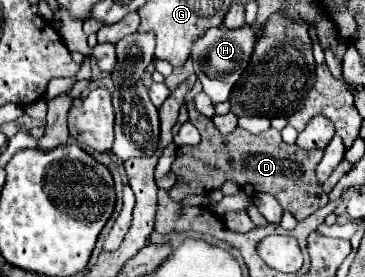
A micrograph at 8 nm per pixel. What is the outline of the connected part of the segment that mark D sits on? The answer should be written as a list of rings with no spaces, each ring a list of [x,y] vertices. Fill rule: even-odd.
[[[188,101],[186,105],[190,113],[190,123],[200,131],[202,141],[196,147],[178,147],[176,161],[172,163],[172,171],[176,173],[178,181],[168,191],[170,199],[182,201],[188,195],[208,195],[220,189],[226,181],[232,181],[240,189],[244,189],[244,193],[248,193],[250,197],[256,193],[274,195],[282,205],[282,209],[292,213],[296,221],[306,219],[310,213],[328,203],[328,195],[316,183],[314,173],[316,165],[322,159],[320,149],[304,151],[296,145],[286,145],[280,137],[280,131],[274,127],[270,127],[260,135],[252,135],[236,127],[232,133],[222,137],[220,131],[214,127],[212,119],[198,113],[192,101]]]

